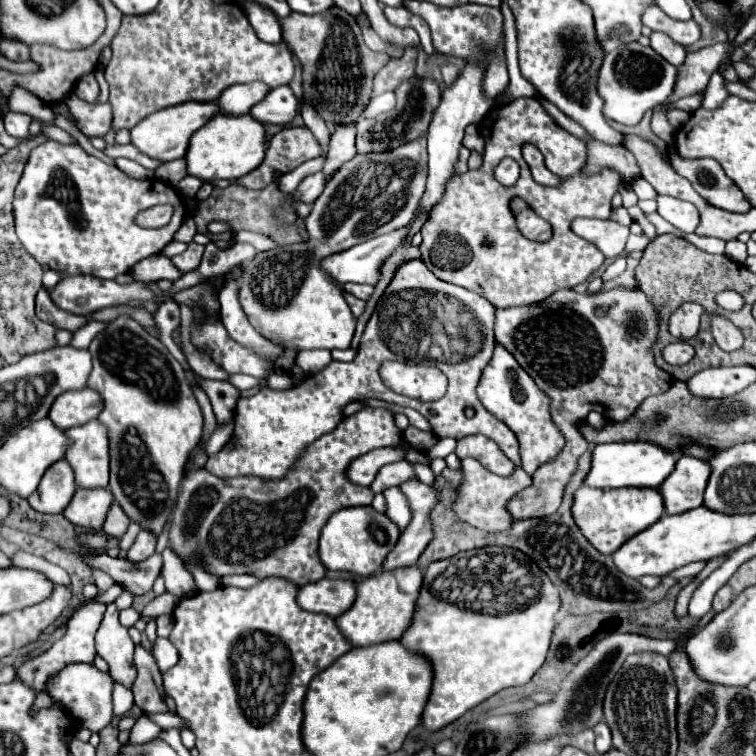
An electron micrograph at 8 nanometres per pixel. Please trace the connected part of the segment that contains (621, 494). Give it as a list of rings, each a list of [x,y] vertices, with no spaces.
[[[580,487],[574,493],[574,519],[586,539],[600,553],[614,553],[632,535],[644,531],[664,515],[664,499],[660,491],[598,491]]]

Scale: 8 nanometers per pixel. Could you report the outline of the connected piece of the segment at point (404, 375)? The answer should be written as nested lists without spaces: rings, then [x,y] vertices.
[[[398,361],[382,363],[380,377],[392,391],[424,402],[442,398],[448,385],[446,376],[436,367],[406,365]]]

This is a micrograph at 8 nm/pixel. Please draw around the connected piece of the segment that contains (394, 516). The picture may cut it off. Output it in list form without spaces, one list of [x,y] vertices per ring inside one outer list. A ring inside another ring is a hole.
[[[390,487],[384,491],[384,497],[386,497],[386,505],[388,505],[388,511],[386,515],[400,527],[404,529],[410,519],[412,519],[412,511],[408,507],[408,499],[404,497],[404,493],[398,489],[398,487]]]

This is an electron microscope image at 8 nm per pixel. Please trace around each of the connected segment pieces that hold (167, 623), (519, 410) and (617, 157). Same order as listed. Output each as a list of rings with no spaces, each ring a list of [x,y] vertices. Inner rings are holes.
[[[160,615],[156,617],[158,623],[158,637],[168,637],[172,631],[172,615]]]
[[[500,345],[494,349],[494,357],[484,369],[478,383],[478,397],[482,405],[502,419],[518,437],[522,453],[522,469],[532,475],[542,463],[550,463],[564,449],[562,433],[550,417],[550,397],[534,383],[534,379],[518,365],[518,361]]]
[[[590,141],[588,143],[588,163],[586,163],[586,173],[598,173],[602,167],[612,167],[620,173],[622,181],[630,183],[632,179],[640,177],[640,169],[638,163],[634,159],[634,155],[620,147],[610,147],[602,141]]]

